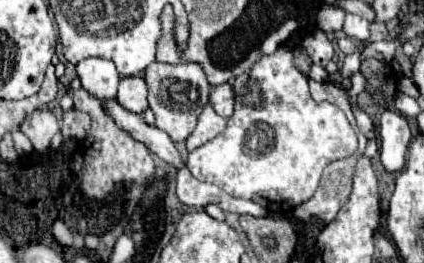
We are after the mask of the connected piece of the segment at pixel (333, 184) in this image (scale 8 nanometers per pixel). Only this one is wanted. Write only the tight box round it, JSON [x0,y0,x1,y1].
[299,131,367,223]

